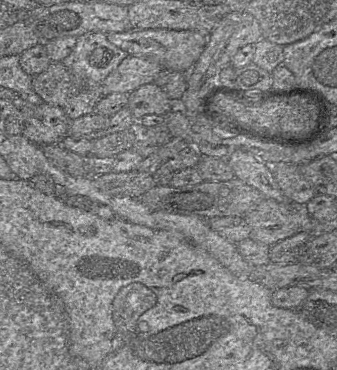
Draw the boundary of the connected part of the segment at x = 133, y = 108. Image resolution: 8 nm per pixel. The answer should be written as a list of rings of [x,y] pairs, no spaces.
[[[149,83],[128,94],[127,107],[136,125],[136,121],[148,114],[165,116],[172,110],[172,101],[158,85]]]

